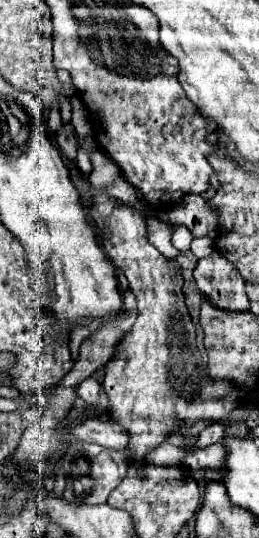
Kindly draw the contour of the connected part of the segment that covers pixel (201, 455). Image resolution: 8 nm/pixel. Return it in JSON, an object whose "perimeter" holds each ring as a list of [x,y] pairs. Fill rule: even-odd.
{"perimeter":[[[210,444],[210,446],[200,448],[194,454],[186,456],[184,464],[190,470],[196,470],[196,468],[216,468],[216,470],[224,472],[224,458],[226,456],[228,456],[228,452],[224,450],[222,444]]]}

